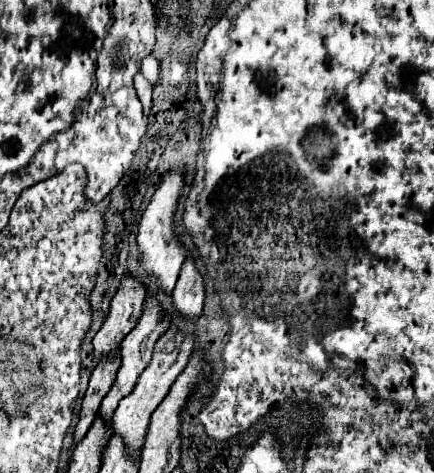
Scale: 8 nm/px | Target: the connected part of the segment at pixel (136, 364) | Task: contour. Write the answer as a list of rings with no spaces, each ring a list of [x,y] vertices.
[[[148,299],[146,307],[144,307],[144,313],[142,313],[142,317],[140,317],[140,323],[130,331],[130,335],[126,335],[126,339],[124,339],[122,345],[120,345],[120,369],[118,369],[118,373],[116,373],[116,381],[114,381],[112,389],[108,391],[108,395],[102,399],[102,405],[100,405],[100,415],[102,415],[102,419],[106,419],[106,421],[104,421],[106,425],[110,423],[112,413],[114,413],[114,409],[118,407],[118,401],[124,399],[128,393],[132,393],[132,389],[134,389],[140,373],[148,367],[148,363],[150,363],[150,359],[152,359],[152,351],[154,351],[156,341],[160,339],[160,335],[162,335],[166,329],[168,329],[168,319],[162,317],[162,311],[160,311],[160,307],[158,307],[158,303],[156,303],[154,299]]]

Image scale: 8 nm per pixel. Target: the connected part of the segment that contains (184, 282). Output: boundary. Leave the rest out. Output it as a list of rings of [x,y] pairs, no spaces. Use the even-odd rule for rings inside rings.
[[[188,257],[182,265],[178,283],[172,291],[172,299],[174,299],[174,309],[194,321],[198,319],[198,315],[202,315],[202,305],[204,305],[204,281],[198,273],[198,269],[194,267],[192,259]]]

